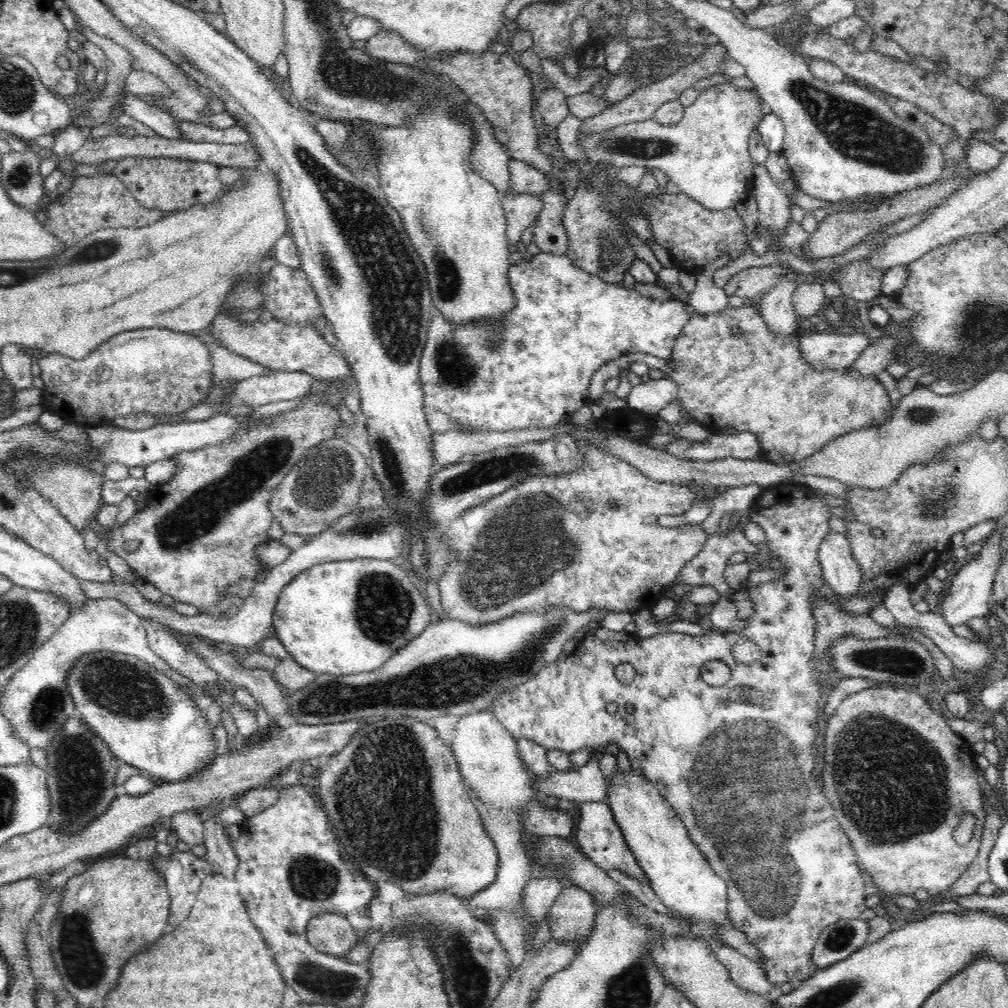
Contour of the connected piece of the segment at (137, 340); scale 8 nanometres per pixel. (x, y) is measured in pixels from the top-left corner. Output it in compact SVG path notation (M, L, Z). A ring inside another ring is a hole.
M161 328L128 330L108 338L84 360L73 360L62 355L47 355L40 360L40 379L44 381L45 410L60 415L65 422L84 426L89 430L112 424L116 418L130 414L160 417L184 414L188 408L203 404L213 386L212 357L208 345L194 333L181 333Z

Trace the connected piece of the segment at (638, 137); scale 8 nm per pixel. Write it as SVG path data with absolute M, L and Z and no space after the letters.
M726 83L711 86L700 92L693 104L684 110L684 116L678 124L666 126L648 119L630 124L620 124L616 128L598 132L598 134L576 134L578 145L584 147L586 159L581 166L589 167L596 164L609 164L609 166L622 169L626 166L659 168L669 176L681 192L684 192L696 202L699 202L708 210L728 210L734 208L745 200L751 192L752 169L754 162L748 151L748 138L765 114L758 102L755 91L738 89L736 86Z

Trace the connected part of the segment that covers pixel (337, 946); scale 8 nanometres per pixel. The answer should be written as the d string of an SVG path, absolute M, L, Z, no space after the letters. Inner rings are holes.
M322 913L312 918L307 939L316 950L337 957L345 957L357 943L354 927L345 915L338 913Z

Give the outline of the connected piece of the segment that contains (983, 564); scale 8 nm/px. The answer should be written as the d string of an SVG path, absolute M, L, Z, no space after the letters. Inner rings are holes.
M1005 528L994 530L987 536L989 539L982 550L970 557L970 562L960 568L953 580L949 583L948 592L943 594L943 602L939 605L939 612L951 626L959 624L969 624L972 618L983 617L989 614L988 600L993 591L995 576L1004 556L1001 550L1001 538Z

